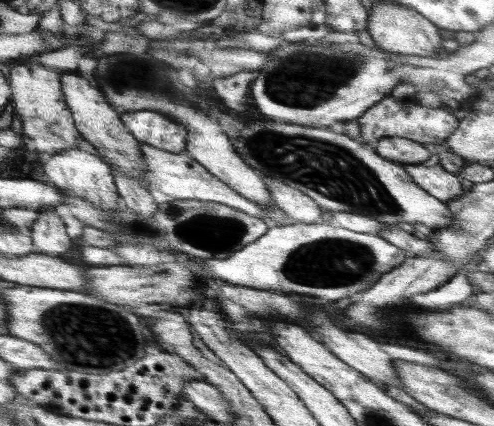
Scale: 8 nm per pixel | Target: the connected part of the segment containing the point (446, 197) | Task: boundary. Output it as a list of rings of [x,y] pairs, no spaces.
[[[432,161],[426,164],[403,165],[404,169],[411,176],[419,188],[425,190],[446,203],[457,197],[462,197],[466,191],[461,187],[460,178],[447,170],[444,170],[441,164]]]

